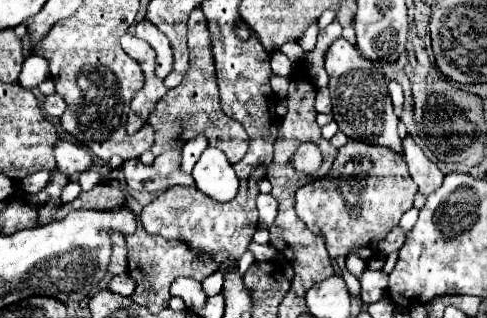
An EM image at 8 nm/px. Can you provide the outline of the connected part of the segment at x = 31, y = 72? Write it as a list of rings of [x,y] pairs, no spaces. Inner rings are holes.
[[[29,55],[23,63],[23,71],[19,75],[19,85],[25,89],[35,89],[47,79],[49,79],[47,59],[39,57],[39,55]]]

